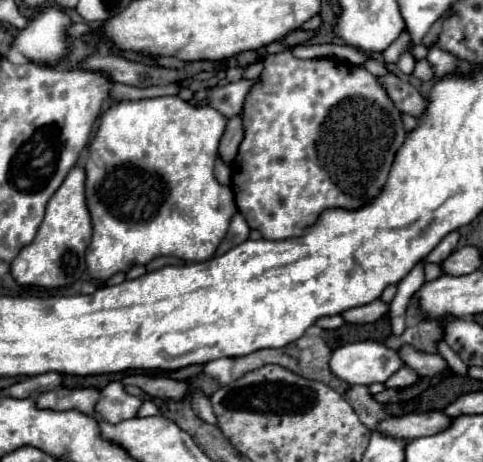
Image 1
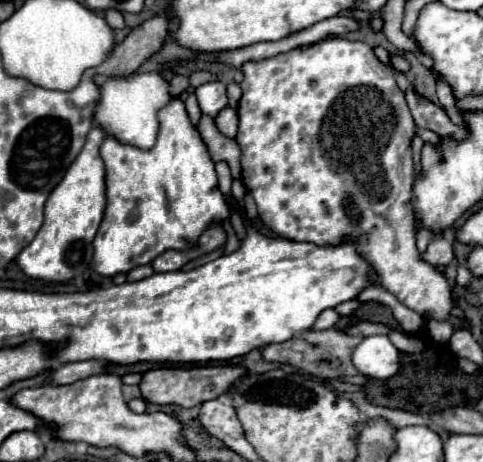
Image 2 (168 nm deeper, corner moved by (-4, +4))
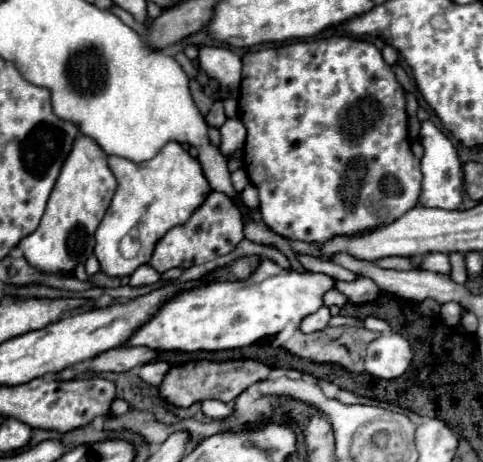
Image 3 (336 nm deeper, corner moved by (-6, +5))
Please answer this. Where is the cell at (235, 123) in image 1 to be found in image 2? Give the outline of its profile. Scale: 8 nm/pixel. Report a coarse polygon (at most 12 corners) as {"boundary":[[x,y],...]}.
{"boundary":[[202,114],[198,132],[212,162],[226,160],[240,178],[240,148]]}

